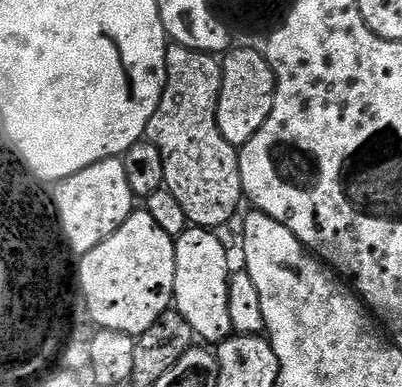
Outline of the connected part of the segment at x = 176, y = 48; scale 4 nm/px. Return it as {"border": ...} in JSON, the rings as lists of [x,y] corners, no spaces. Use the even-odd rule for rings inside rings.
{"border":[[[173,43],[165,52],[165,92],[155,109],[155,117],[145,130],[145,139],[154,143],[163,153],[164,190],[169,191],[183,205],[190,224],[194,227],[221,229],[231,217],[242,210],[243,192],[239,173],[239,151],[219,133],[217,124],[217,102],[223,89],[222,60],[216,55],[199,53],[183,45]]]}

